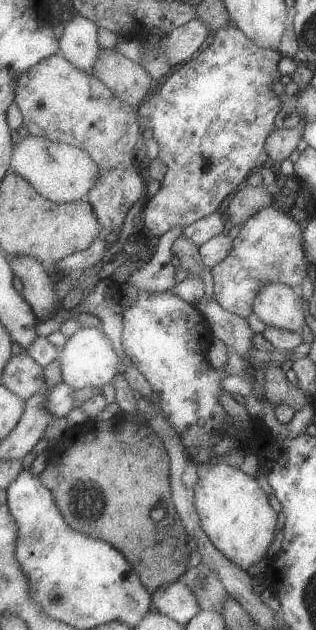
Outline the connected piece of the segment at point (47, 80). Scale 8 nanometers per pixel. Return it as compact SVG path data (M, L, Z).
M63 53L53 55L42 63L32 67L20 79L16 102L25 115L25 125L34 136L50 139L58 143L68 143L86 150L100 165L100 181L89 193L92 206L95 207L99 220L107 232L120 234L132 207L148 196L148 180L145 171L137 164L137 153L142 144L144 127L140 113L132 104L121 100L98 76L82 71L72 60Z

